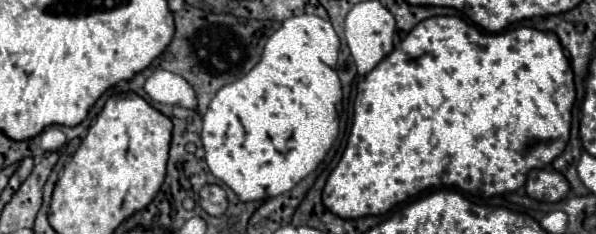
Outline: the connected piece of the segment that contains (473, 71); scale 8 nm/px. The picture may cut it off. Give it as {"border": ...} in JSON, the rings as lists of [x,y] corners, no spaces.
{"border":[[[435,16],[427,18],[417,28],[413,28],[405,40],[385,58],[373,72],[363,76],[357,84],[357,98],[355,98],[355,118],[353,128],[349,134],[347,148],[337,164],[337,168],[329,174],[327,184],[323,188],[323,204],[341,218],[361,218],[361,216],[379,216],[389,212],[395,204],[405,202],[429,188],[459,188],[467,194],[503,194],[513,192],[525,184],[525,172],[529,168],[543,168],[551,164],[567,146],[569,130],[571,130],[571,108],[575,102],[575,84],[573,84],[573,70],[571,62],[563,52],[557,34],[541,32],[529,26],[519,26],[515,30],[489,34],[473,26],[467,26],[457,16]]]}

